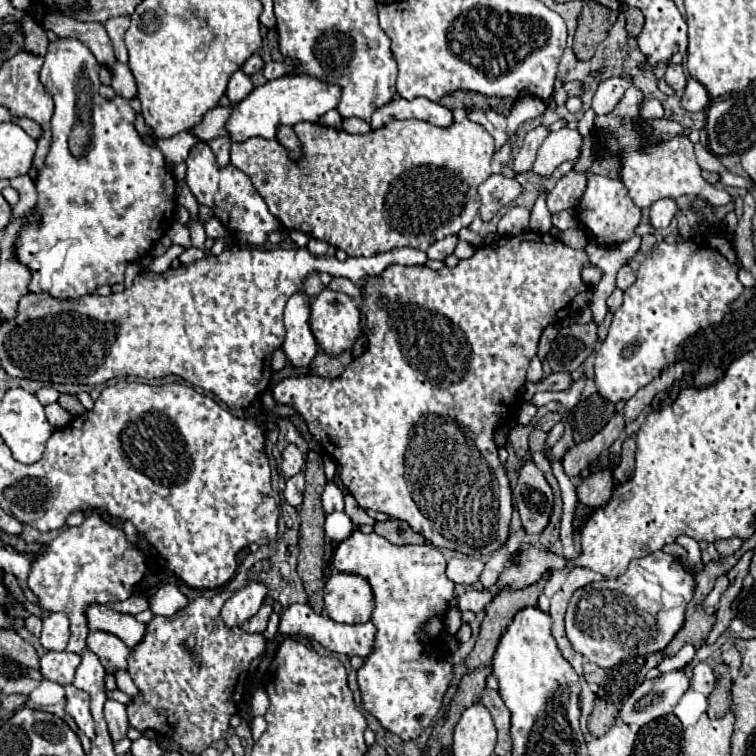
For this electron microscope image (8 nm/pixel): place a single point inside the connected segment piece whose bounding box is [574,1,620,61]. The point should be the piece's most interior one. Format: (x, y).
(595, 21)

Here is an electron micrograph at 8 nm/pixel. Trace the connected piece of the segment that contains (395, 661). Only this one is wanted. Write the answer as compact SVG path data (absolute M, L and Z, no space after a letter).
M352 531L348 539L344 539L334 557L332 565L338 571L346 573L358 573L366 577L374 591L376 607L372 611L372 623L376 625L376 643L374 653L364 659L364 667L358 671L358 685L362 691L362 703L366 711L370 711L388 731L396 733L404 741L416 739L436 717L442 697L452 681L452 665L448 665L436 645L436 639L426 639L420 633L422 623L432 615L442 615L446 609L446 603L454 597L454 583L446 577L446 557L440 549L432 547L430 543L424 545L392 545L384 537L376 533L362 533Z

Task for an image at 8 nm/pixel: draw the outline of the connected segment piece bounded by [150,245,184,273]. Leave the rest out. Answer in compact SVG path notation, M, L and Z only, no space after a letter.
M172 245L164 255L152 258L150 271L154 271L154 273L164 273L164 271L168 271L168 269L170 269L170 263L172 263L182 251L184 251L182 245Z

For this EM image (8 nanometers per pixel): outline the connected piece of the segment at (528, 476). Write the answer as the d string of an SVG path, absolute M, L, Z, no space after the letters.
M532 461L520 469L520 479L512 493L526 533L542 533L550 523L554 495L542 471Z

